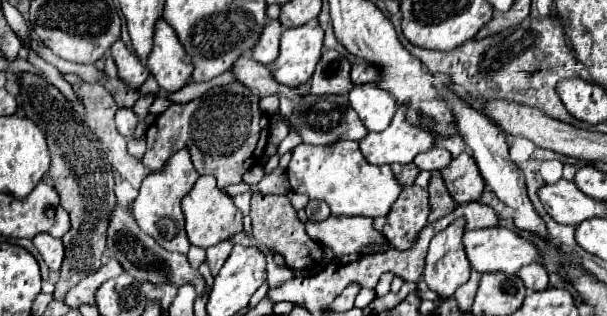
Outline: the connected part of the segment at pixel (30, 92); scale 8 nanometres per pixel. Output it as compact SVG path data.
M24 72L20 90L22 92L18 94L18 102L22 104L24 114L34 120L44 132L52 154L52 164L46 180L58 190L62 206L70 214L70 230L62 238L66 246L66 256L60 268L60 280L56 282L56 290L52 294L54 300L64 300L66 292L72 286L76 286L82 278L102 266L102 254L106 248L106 226L110 220L110 212L116 204L112 190L112 168L98 136L94 136L90 128L86 128L86 122L80 118L80 114L48 80Z

